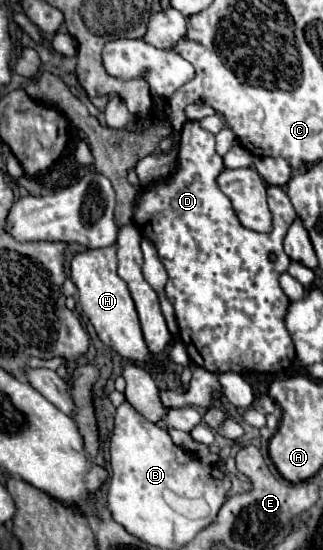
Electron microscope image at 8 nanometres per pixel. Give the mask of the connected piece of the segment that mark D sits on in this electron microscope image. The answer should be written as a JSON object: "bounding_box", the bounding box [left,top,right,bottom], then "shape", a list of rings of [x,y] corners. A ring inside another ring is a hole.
{"bounding_box":[134,120,296,374],"shape":[[[188,120],[180,134],[180,148],[174,172],[144,188],[134,202],[134,226],[148,238],[168,272],[166,296],[174,306],[180,338],[188,348],[188,356],[194,364],[208,372],[270,372],[280,374],[292,366],[294,344],[284,326],[284,316],[290,306],[290,298],[278,284],[278,276],[288,270],[290,258],[282,248],[284,234],[296,218],[296,210],[290,204],[286,192],[278,186],[268,186],[268,206],[274,214],[274,232],[256,234],[244,228],[228,200],[218,188],[216,178],[226,170],[222,156],[214,150],[214,134],[204,130],[198,120]],[[268,254],[276,254],[276,260],[268,260]]]}

